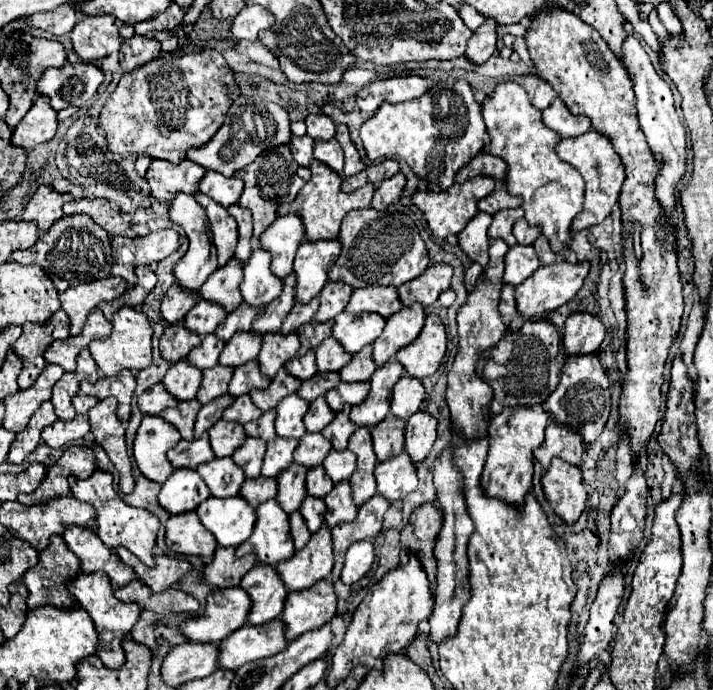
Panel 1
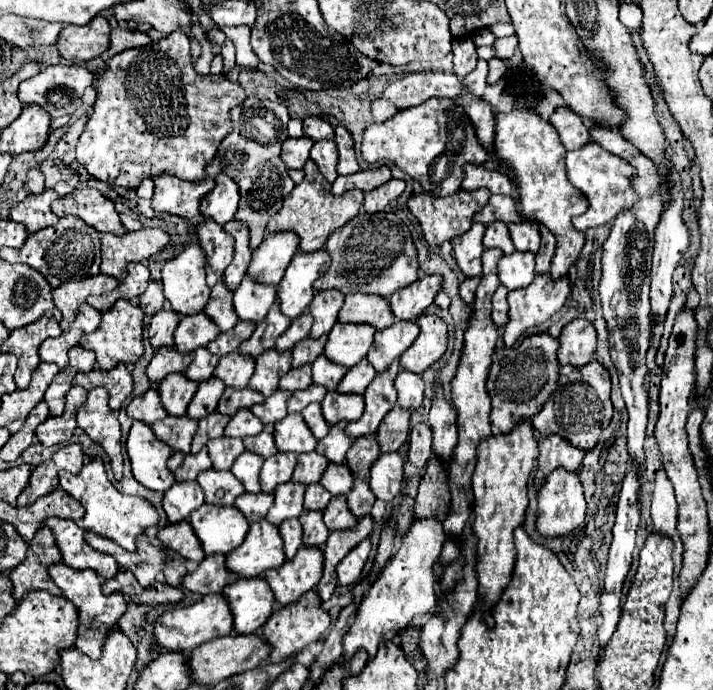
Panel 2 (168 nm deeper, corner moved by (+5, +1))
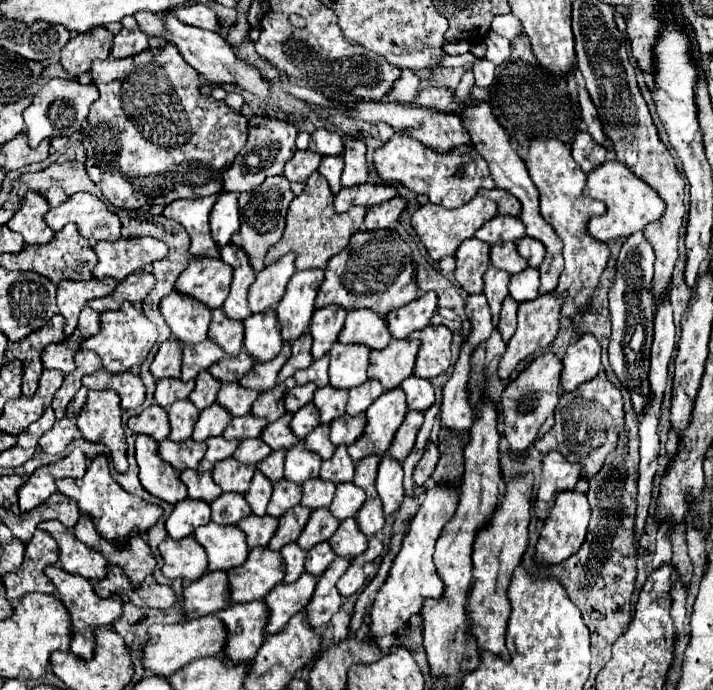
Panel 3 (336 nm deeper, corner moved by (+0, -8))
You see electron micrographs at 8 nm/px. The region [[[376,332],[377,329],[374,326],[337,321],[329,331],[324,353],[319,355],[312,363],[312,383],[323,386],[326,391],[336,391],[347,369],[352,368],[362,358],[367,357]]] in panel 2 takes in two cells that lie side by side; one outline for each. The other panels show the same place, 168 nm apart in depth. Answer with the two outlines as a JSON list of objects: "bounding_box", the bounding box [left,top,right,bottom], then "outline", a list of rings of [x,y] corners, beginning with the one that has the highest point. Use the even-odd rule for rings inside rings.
[{"bounding_box":[324,322,377,368],"outline":[[[336,322],[324,347],[324,356],[336,364],[352,368],[367,357],[377,329],[357,323]]]},{"bounding_box":[312,353,347,391],"outline":[[[324,353],[312,363],[312,383],[323,386],[326,391],[336,391],[339,382],[347,372],[347,367],[327,359]]]}]

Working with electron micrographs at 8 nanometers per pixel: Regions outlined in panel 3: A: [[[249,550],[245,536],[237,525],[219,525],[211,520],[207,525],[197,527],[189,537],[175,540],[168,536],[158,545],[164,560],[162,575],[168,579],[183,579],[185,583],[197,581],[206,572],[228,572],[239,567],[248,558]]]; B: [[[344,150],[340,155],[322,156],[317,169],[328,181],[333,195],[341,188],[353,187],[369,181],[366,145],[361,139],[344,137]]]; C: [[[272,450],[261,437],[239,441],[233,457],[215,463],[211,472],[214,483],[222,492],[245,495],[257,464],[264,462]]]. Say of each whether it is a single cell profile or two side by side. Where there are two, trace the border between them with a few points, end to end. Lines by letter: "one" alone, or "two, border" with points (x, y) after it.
A: two, border (193, 535), (204, 550), (207, 571)
B: two, border (341, 154), (344, 162), (340, 176), (341, 187)
C: two, border (232, 458), (244, 464), (255, 467)

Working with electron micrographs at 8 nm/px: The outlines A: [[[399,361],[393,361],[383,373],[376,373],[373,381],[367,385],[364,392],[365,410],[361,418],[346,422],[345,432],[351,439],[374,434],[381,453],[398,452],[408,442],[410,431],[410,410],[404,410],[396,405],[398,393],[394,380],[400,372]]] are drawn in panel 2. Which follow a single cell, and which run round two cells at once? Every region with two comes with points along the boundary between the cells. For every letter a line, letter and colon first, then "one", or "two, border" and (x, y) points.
A: two, border (395, 404), (382, 419), (374, 435)

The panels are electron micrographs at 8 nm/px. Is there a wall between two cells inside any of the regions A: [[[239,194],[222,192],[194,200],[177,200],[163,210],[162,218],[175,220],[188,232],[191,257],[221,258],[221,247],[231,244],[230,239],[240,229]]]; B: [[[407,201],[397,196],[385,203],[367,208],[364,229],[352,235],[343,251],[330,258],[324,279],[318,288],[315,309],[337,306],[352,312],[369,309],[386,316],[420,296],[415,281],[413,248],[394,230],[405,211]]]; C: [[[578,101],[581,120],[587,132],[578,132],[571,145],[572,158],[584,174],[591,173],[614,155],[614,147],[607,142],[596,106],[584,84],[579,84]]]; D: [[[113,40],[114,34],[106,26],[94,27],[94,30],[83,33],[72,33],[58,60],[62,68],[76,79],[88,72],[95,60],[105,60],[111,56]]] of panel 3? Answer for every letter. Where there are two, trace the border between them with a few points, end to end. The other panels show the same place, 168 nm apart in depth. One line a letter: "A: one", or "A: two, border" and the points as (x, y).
A: two, border (219, 194), (209, 211), (208, 224), (211, 238), (220, 248)
B: two, border (363, 229), (378, 229), (393, 230)
C: two, border (587, 131), (597, 142), (603, 144), (611, 155)
D: one

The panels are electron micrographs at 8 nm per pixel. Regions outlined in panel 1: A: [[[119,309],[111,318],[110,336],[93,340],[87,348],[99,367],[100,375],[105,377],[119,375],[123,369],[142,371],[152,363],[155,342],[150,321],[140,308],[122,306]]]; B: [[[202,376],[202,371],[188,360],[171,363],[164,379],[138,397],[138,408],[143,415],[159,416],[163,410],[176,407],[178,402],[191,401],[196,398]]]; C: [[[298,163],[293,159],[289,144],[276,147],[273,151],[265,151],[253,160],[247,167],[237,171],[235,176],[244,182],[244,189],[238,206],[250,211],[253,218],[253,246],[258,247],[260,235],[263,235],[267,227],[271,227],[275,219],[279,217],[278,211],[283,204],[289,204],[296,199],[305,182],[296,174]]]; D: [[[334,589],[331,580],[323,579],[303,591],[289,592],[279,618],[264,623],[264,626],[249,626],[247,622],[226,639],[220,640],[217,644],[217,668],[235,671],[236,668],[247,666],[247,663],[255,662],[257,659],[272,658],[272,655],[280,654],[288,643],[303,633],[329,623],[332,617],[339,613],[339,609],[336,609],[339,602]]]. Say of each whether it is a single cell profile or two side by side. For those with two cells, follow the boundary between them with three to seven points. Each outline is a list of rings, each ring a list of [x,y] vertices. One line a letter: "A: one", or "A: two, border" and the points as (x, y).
A: one
B: two, border (161, 381), (163, 388), (177, 402)
C: one
D: two, border (279, 617), (283, 624), (287, 643)

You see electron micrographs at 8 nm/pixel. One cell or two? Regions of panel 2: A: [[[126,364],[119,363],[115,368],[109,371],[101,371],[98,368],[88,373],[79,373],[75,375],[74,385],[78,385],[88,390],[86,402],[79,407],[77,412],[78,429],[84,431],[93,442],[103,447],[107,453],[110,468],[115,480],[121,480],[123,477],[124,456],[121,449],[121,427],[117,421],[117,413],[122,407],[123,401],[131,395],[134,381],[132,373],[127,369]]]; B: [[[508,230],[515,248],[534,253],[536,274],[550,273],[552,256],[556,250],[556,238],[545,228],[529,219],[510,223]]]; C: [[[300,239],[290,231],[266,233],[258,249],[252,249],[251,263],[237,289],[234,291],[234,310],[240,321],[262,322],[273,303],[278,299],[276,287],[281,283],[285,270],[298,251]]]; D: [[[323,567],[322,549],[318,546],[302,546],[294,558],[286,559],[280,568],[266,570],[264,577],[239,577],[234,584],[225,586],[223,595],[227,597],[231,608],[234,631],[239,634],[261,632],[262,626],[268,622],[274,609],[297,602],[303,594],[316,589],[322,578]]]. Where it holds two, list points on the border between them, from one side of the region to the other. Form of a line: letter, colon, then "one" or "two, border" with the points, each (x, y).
A: two, border (88, 391), (95, 386), (102, 386), (108, 393), (107, 405), (116, 413)
B: two, border (540, 226), (540, 243), (535, 253)
C: two, border (247, 273), (255, 280), (265, 284), (272, 284), (275, 287)
D: two, border (264, 577), (274, 594), (277, 607)

